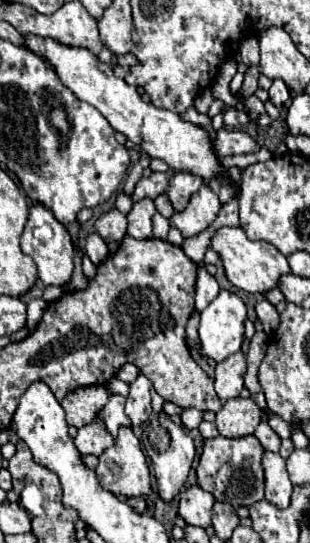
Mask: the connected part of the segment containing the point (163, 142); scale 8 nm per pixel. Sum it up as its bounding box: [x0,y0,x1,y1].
[23,33,225,181]

